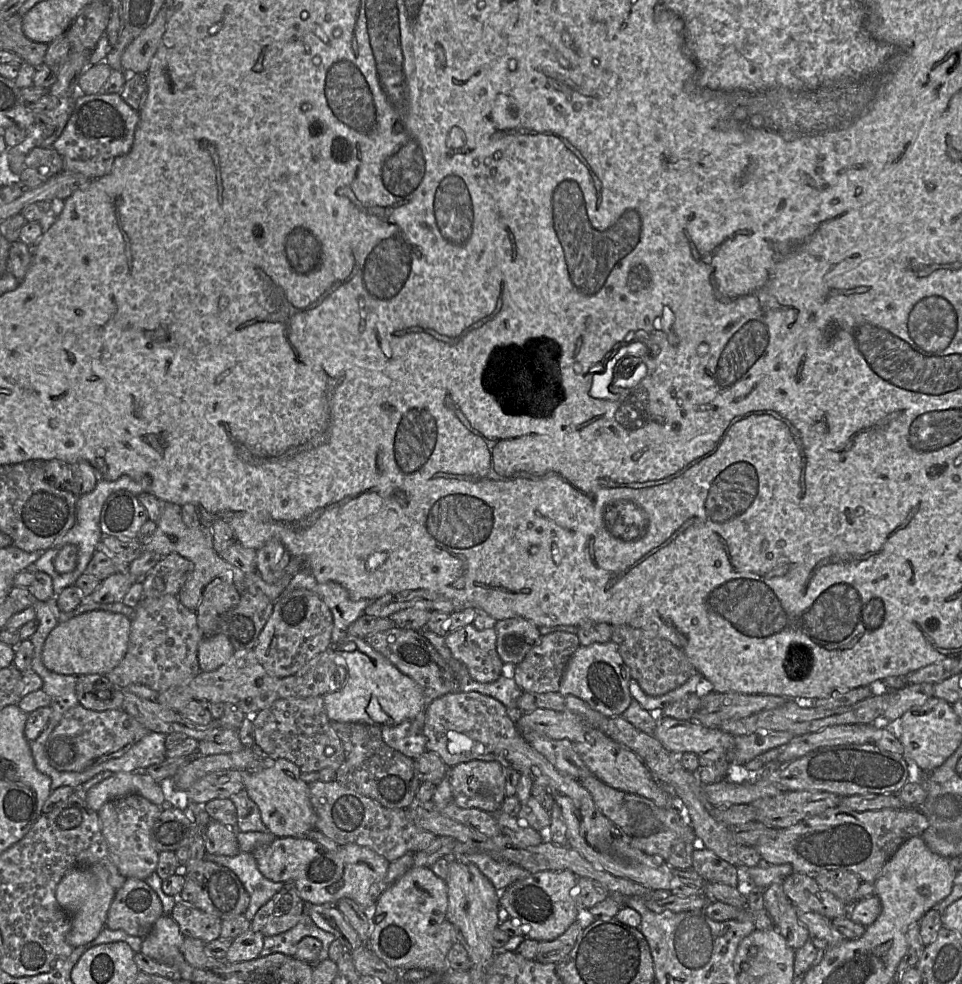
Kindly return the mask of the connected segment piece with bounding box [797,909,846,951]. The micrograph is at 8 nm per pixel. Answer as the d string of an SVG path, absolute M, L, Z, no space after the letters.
M797 909L797 917L800 923L806 926L809 931L809 938L820 951L824 951L846 939L834 927L831 919L819 913Z

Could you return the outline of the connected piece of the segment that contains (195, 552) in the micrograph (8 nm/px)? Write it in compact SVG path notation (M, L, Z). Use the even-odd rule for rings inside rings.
M165 502L162 504L162 514L157 522L157 529L152 538L142 544L141 551L150 551L165 557L170 553L178 553L194 564L191 575L178 593L179 601L189 610L195 610L201 600L203 590L216 577L223 577L233 582L233 573L238 569L226 562L213 547L213 535L210 525L202 523L199 527L190 528L182 519L182 507Z

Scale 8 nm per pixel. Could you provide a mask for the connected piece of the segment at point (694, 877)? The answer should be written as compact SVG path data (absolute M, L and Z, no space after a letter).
M477 692L449 693L433 700L425 711L426 751L436 753L448 768L472 760L497 761L504 768L528 775L533 783L545 785L560 806L567 826L567 845L590 863L652 890L672 891L681 885L704 889L707 881L693 869L673 868L666 861L633 847L628 836L597 808L579 780L558 771L525 740L516 726L518 715L523 713L510 712L498 700Z

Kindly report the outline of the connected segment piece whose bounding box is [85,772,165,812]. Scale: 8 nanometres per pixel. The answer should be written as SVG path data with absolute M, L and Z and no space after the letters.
M141 772L113 773L89 789L85 800L92 810L98 812L108 801L130 794L140 795L158 806L165 800L160 783Z

